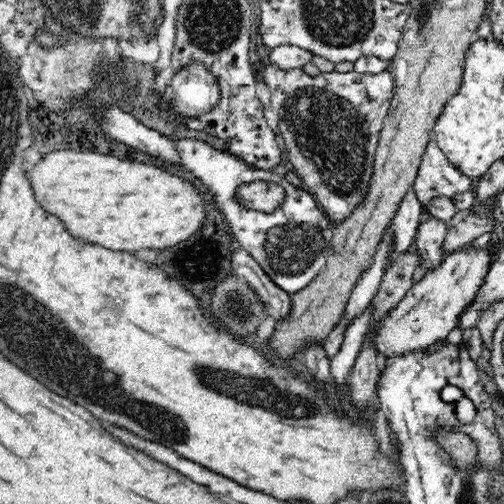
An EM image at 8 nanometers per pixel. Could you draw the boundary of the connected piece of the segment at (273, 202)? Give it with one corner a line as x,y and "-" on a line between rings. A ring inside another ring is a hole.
252,181
241,184
235,190
235,199
242,206
260,211
278,210
284,198
284,189
273,182

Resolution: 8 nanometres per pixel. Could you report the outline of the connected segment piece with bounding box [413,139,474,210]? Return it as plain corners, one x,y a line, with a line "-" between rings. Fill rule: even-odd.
432,139
421,160
413,191
426,210
425,207
430,204
432,198
445,196
451,199
460,192
473,191
473,182
473,179
453,166

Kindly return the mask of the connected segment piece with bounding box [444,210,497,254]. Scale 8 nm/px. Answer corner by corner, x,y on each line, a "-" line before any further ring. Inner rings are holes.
458,210
445,223
447,232
446,240
444,240
444,254
452,253
452,250
472,242
474,238
478,238
486,232
497,231
494,228
496,221

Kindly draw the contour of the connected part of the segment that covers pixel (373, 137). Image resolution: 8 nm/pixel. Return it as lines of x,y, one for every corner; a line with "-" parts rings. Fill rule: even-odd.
273,63
258,71
259,78
268,84
270,106
278,112
278,128
284,138
285,163
300,178
302,187
314,195
316,203
333,223
348,218
365,200
373,176
373,162
384,117
389,113
394,90
392,73
362,74
356,71
340,73
323,72
315,77
302,68
282,70

